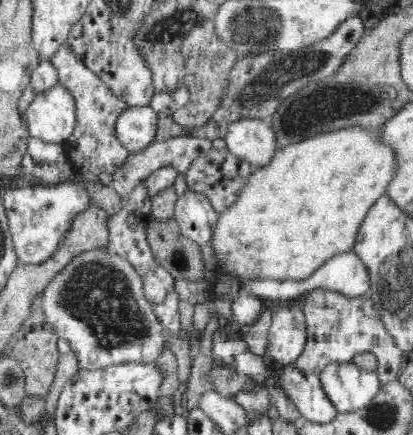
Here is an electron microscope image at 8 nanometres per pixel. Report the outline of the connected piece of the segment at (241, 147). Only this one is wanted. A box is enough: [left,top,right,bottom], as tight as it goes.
[225,118,280,168]

